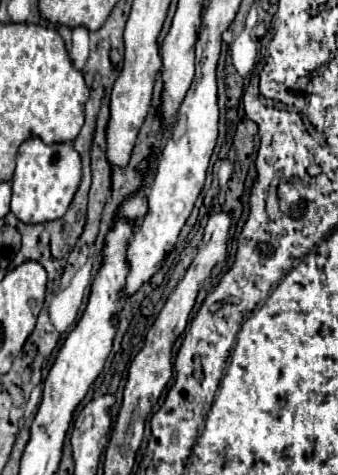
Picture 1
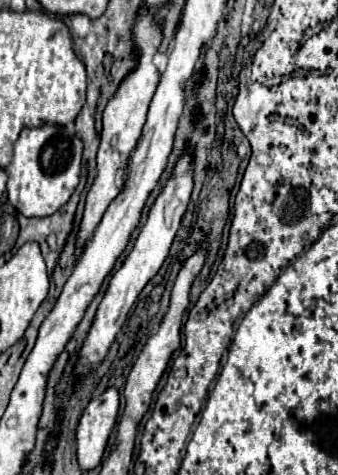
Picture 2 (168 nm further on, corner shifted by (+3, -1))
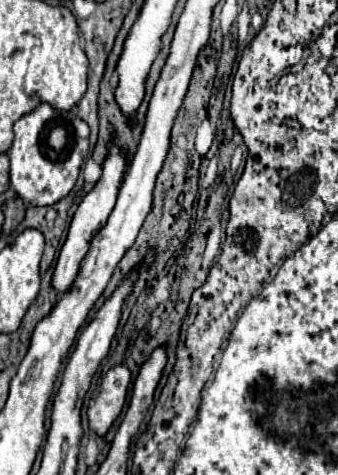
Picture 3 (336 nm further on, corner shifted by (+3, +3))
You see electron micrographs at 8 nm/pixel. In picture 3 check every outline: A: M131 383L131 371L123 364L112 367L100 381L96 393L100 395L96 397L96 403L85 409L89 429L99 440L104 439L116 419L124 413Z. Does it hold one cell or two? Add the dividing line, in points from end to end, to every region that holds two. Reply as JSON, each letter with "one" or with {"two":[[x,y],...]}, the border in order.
{"A":"one"}

